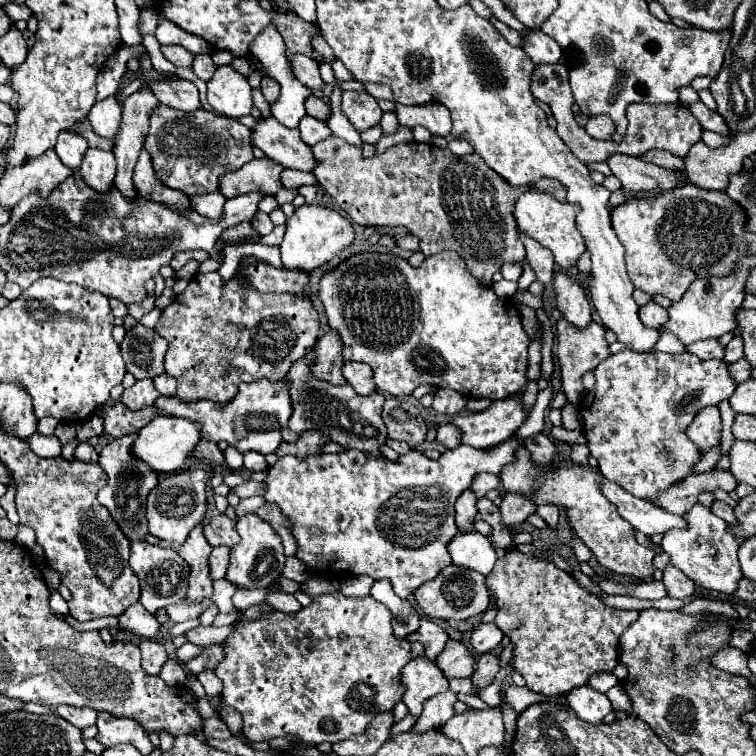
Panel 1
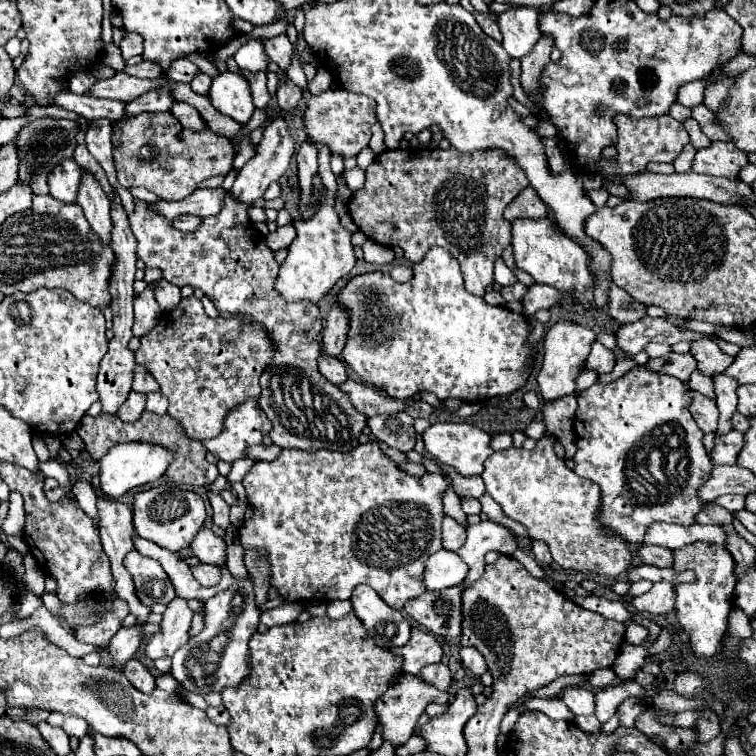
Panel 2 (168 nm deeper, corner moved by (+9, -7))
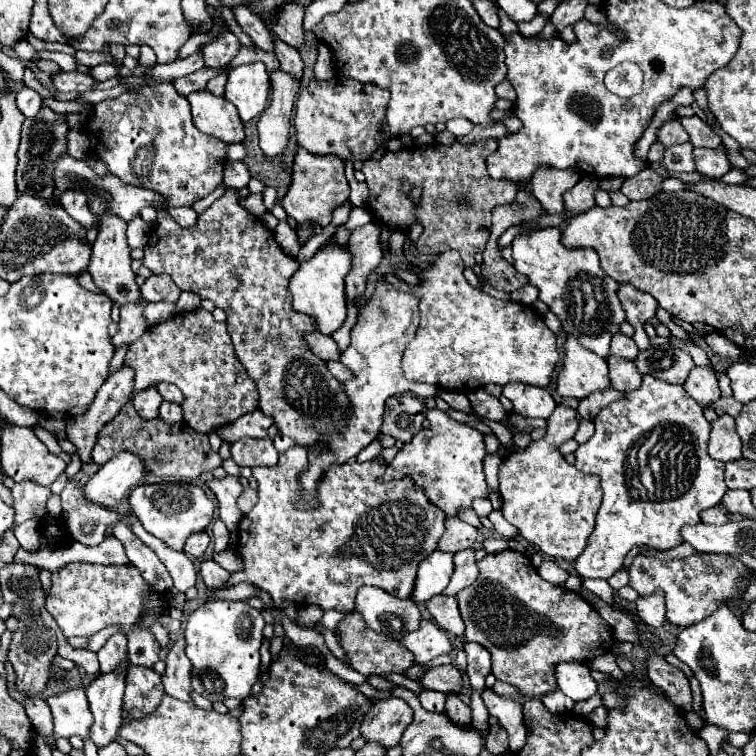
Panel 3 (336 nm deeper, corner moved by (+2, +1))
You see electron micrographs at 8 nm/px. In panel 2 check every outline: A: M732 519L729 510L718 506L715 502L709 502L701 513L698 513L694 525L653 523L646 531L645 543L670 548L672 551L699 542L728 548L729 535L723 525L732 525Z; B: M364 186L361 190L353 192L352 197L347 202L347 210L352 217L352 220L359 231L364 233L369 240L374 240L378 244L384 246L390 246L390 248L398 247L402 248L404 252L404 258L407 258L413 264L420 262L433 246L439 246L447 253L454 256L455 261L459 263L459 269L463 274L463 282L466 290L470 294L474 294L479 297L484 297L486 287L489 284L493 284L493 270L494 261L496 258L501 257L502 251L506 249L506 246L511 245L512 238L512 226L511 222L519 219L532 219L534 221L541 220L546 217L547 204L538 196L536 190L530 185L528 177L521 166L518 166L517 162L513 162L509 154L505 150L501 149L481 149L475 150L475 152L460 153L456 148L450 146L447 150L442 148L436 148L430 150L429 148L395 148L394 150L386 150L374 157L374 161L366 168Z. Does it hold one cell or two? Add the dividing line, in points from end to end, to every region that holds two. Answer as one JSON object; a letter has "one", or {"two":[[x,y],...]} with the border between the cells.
{"A":{"two":[[695,523],[719,524],[722,526]]},"B":{"two":[[528,184],[503,210],[502,216],[510,222]]}}

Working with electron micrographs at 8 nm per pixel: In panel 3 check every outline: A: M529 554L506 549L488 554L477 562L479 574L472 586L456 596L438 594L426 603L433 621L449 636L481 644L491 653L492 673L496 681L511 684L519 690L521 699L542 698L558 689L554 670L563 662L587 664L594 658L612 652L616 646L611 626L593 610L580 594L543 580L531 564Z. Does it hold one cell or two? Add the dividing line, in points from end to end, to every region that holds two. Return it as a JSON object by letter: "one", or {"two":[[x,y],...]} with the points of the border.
{"A":{"two":[[456,596],[460,618],[464,625],[464,636]]}}

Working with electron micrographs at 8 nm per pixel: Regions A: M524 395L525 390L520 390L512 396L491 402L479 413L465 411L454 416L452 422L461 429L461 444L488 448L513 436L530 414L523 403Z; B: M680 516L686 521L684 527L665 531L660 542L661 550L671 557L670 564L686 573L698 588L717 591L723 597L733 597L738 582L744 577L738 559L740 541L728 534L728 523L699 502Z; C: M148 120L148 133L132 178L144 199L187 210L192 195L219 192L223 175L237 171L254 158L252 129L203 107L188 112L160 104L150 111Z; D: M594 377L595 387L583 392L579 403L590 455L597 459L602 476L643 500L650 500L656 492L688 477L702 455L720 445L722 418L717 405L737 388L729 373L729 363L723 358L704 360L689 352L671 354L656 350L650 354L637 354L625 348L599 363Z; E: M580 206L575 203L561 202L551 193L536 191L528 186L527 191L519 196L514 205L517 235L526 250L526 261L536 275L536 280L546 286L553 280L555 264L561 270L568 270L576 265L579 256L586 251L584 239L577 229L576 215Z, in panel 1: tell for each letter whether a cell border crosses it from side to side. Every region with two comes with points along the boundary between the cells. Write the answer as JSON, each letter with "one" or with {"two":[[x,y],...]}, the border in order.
{"A":"one","B":"one","C":{"two":[[144,146],[150,155],[154,173],[167,185],[180,190],[188,199]]},"D":{"two":[[716,406],[710,405],[703,408],[685,429],[686,436],[701,456]]},"E":{"two":[[518,228],[543,246],[552,255],[555,263]]}}

